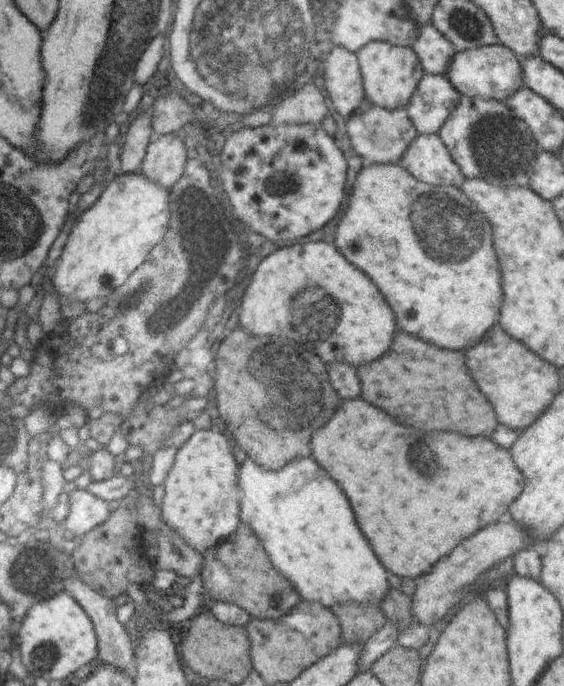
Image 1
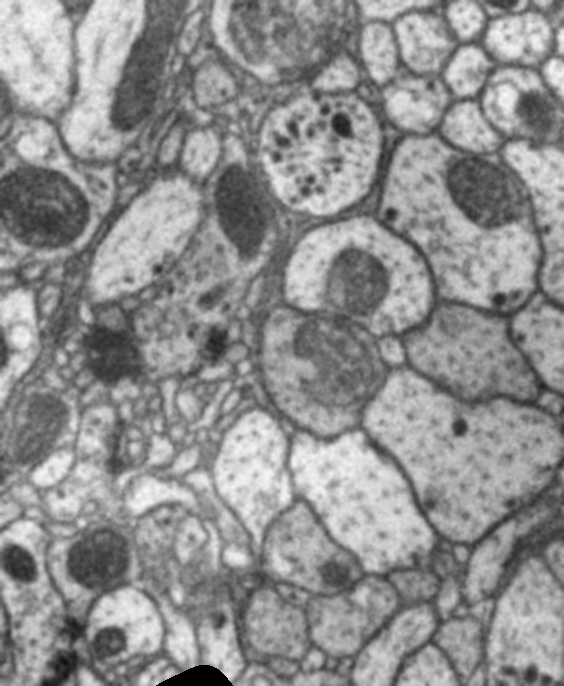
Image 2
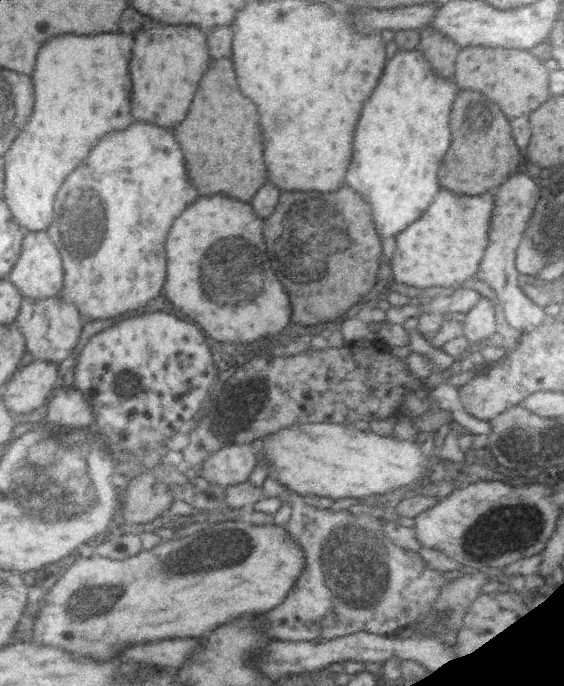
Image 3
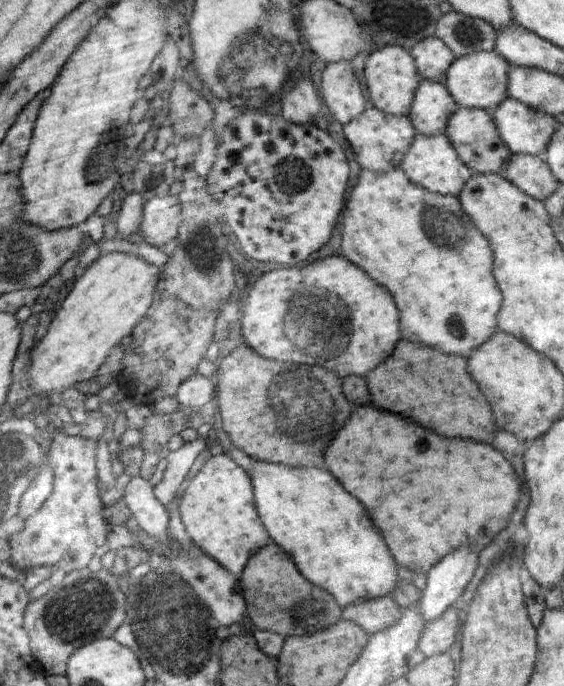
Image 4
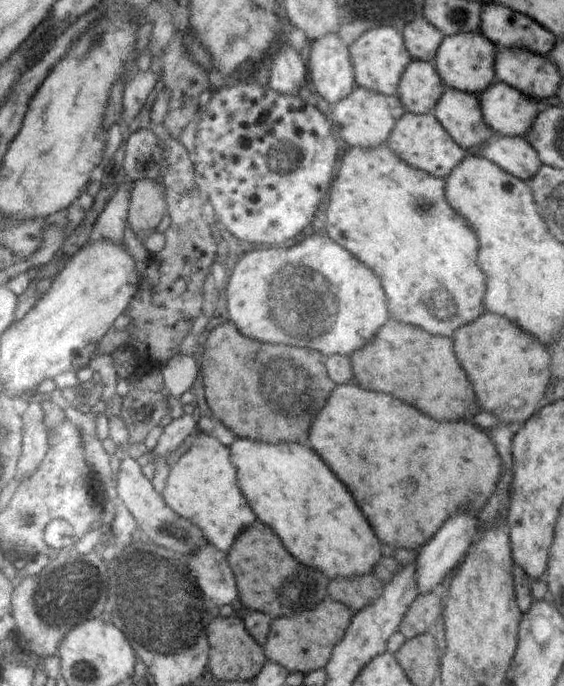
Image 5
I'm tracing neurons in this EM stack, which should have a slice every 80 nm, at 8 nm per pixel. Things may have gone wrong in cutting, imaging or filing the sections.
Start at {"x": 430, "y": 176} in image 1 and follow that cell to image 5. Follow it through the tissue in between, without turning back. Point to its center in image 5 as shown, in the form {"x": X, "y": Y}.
{"x": 422, "y": 142}

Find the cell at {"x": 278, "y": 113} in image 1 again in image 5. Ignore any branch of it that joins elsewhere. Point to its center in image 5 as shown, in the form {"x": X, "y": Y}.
{"x": 288, "y": 77}

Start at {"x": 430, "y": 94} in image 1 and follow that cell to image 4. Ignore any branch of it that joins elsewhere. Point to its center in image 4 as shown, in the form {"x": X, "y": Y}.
{"x": 433, "y": 107}

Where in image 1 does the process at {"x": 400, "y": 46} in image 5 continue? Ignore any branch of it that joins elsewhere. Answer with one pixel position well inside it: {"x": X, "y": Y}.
{"x": 390, "y": 74}

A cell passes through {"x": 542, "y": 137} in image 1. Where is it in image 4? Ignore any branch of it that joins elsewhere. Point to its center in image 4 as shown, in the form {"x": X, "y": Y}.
{"x": 527, "y": 131}

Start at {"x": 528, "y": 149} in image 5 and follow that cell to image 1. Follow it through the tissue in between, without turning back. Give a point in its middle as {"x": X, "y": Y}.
{"x": 549, "y": 178}

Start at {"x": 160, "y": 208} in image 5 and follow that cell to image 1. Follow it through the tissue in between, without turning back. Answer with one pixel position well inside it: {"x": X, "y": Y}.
{"x": 166, "y": 160}

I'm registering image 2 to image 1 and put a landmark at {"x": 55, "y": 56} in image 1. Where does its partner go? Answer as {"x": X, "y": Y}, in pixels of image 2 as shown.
{"x": 92, "y": 42}

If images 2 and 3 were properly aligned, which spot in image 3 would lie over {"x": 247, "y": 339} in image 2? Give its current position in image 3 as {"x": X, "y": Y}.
{"x": 342, "y": 321}

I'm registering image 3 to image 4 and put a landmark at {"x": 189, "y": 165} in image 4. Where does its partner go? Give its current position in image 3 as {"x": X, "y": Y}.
{"x": 178, "y": 472}

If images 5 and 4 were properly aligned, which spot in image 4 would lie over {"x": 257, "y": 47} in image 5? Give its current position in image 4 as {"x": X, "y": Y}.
{"x": 266, "y": 66}

